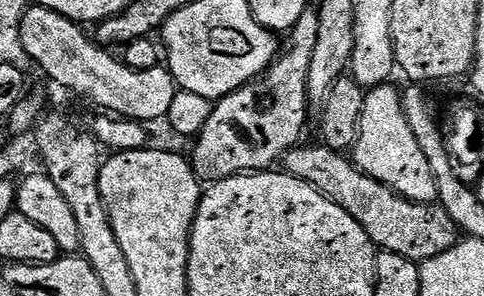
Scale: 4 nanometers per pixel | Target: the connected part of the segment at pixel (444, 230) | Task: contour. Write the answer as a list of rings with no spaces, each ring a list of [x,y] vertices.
[[[298,144],[288,150],[283,159],[284,173],[311,184],[320,194],[339,204],[339,208],[367,232],[378,251],[395,252],[420,264],[457,245],[459,231],[455,220],[451,220],[439,204],[407,200],[379,180],[367,176],[344,153],[324,144],[305,145]]]

